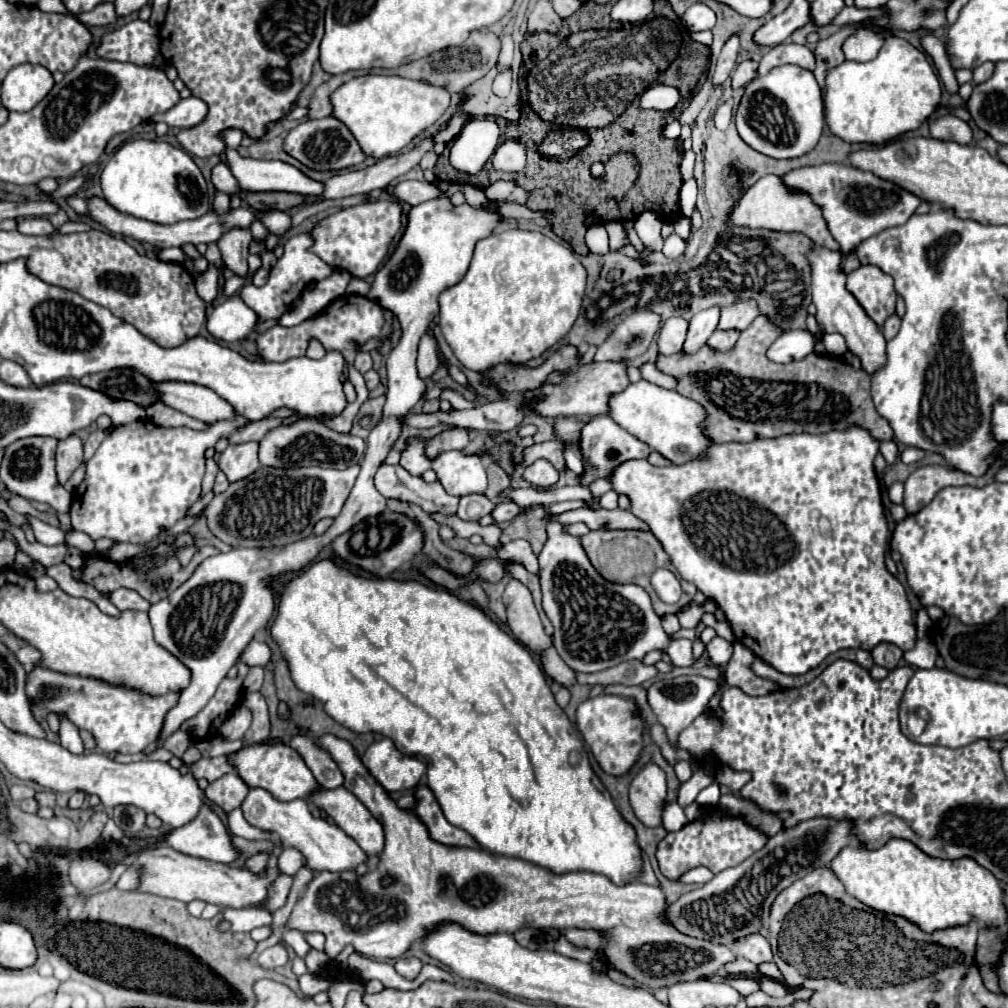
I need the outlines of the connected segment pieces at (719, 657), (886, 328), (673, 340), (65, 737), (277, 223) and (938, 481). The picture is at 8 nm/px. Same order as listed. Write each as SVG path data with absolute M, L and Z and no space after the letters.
M713 637L707 643L707 657L709 657L709 665L713 667L723 667L729 663L733 655L733 645L729 641L725 641L723 637Z
M891 315L887 321L885 321L885 325L883 325L883 335L885 335L885 339L889 341L889 339L893 339L895 335L897 335L897 331L899 331L899 325L901 325L901 319L897 317L897 315Z
M671 317L663 323L661 335L657 337L659 355L675 355L681 351L681 345L685 341L687 333L687 321L681 317Z
M61 719L61 729L59 729L60 743L73 754L84 752L83 741L77 727L69 723L69 719Z
M271 211L261 221L271 233L285 233L291 227L291 217L285 211Z
M923 465L917 467L909 479L905 481L905 497L903 497L903 507L907 509L909 515L917 513L923 505L927 505L943 487L949 485L973 485L973 487L985 487L995 481L997 471L993 467L987 469L983 477L973 477L969 473L949 469L943 465Z

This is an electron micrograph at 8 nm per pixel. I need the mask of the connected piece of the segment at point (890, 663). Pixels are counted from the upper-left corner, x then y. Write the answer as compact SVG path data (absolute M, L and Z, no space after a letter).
M879 643L871 651L871 655L873 655L873 661L877 665L883 665L887 669L895 669L897 663L899 663L899 659L903 657L903 651L897 645L893 645L893 643Z

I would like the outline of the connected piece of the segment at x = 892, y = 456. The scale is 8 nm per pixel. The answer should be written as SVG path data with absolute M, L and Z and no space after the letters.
M883 441L883 443L879 445L879 451L881 451L881 455L885 457L885 461L887 461L889 465L897 461L899 447L897 447L897 443L895 443L895 441Z

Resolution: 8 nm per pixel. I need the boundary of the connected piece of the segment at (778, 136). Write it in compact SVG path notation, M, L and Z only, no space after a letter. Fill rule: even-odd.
M781 65L771 69L767 75L753 79L743 93L739 109L735 113L737 131L741 139L751 145L755 151L769 155L773 159L791 159L809 153L825 127L823 119L823 101L819 85L811 71L801 69L797 65ZM773 99L781 103L785 109L785 121L777 121L773 117Z

